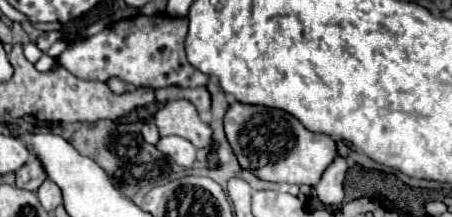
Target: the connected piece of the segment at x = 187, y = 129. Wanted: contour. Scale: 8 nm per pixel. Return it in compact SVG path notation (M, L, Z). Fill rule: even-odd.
M167 102L155 114L155 122L161 136L181 136L189 140L195 148L207 148L211 144L211 128L209 124L199 120L199 114L191 102Z

